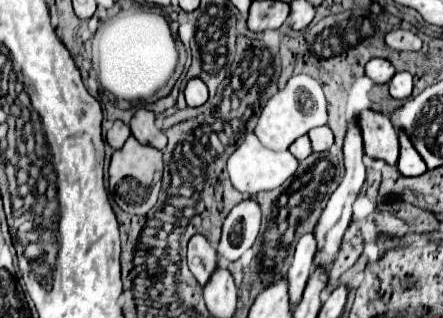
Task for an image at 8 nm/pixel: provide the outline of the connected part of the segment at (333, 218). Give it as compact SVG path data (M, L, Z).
M354 115L350 119L350 125L348 125L348 131L346 131L346 139L344 139L344 167L346 167L346 173L344 173L344 179L340 183L340 187L332 193L316 229L314 229L314 235L316 235L316 241L318 241L318 251L316 251L316 259L314 259L314 265L332 265L334 259L336 259L336 253L340 249L340 239L344 237L344 231L348 229L350 225L350 217L352 217L352 203L356 199L356 195L360 193L360 187L366 179L366 173L364 173L364 163L362 163L362 157L364 157L364 151L362 151L362 137L360 137L360 125L358 125L358 117Z

